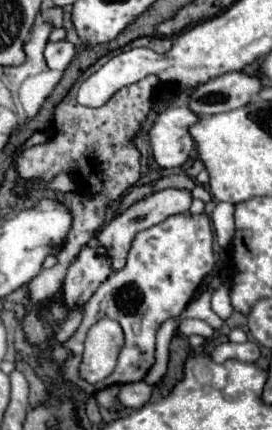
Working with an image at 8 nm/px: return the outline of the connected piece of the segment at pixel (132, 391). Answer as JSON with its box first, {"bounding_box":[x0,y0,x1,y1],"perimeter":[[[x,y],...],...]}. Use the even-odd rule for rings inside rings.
{"bounding_box":[119,381,153,409],"perimeter":[[[137,381],[137,383],[127,383],[121,387],[119,391],[119,401],[125,405],[125,407],[133,407],[133,409],[139,409],[143,407],[145,403],[149,403],[153,395],[153,385],[149,385],[147,381]]]}

